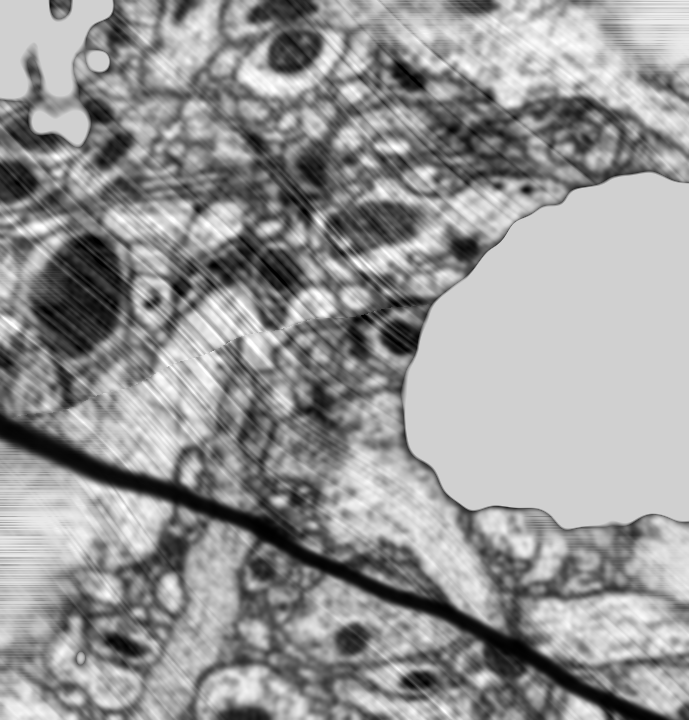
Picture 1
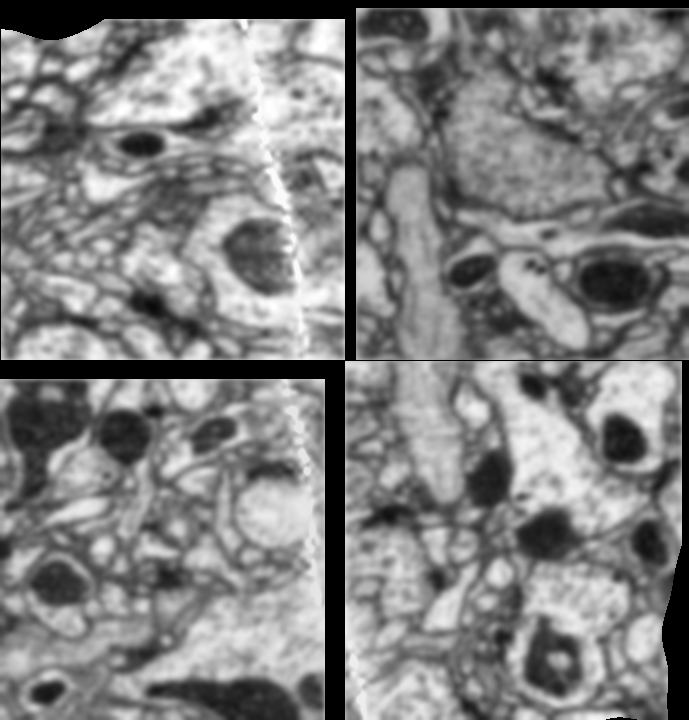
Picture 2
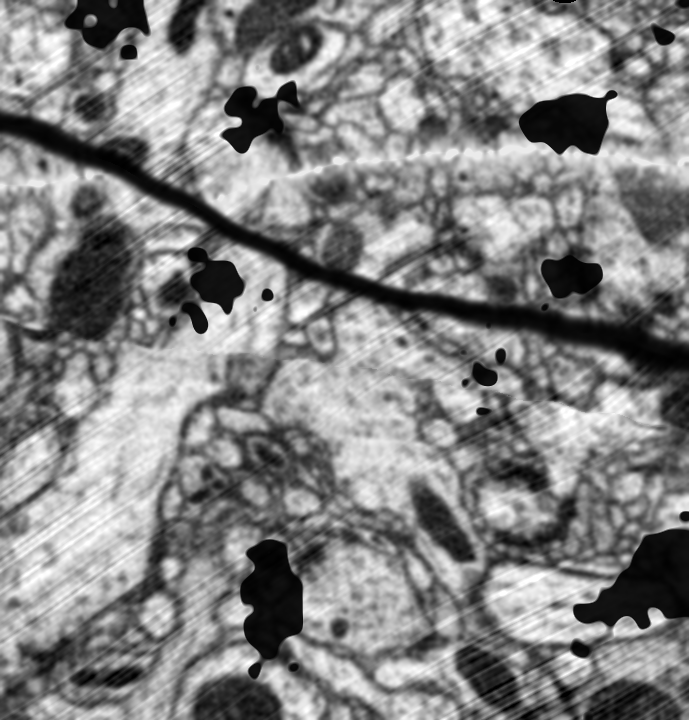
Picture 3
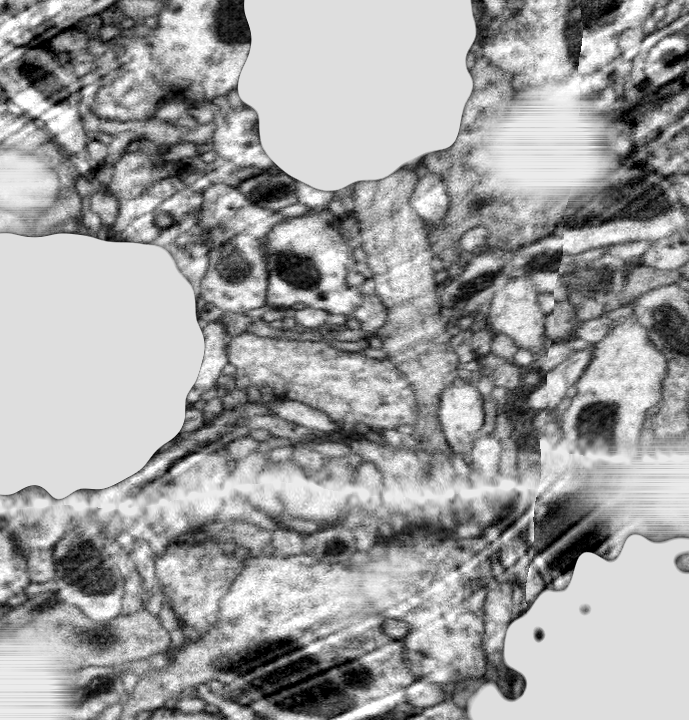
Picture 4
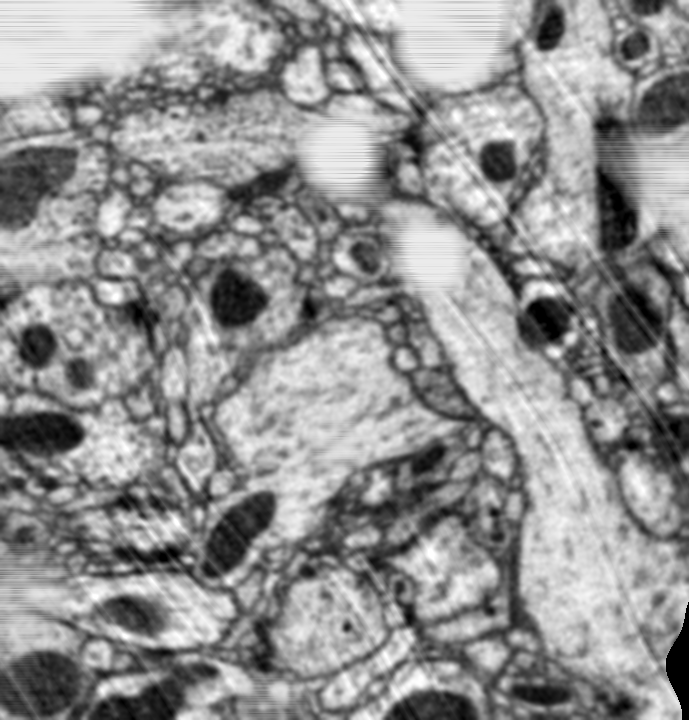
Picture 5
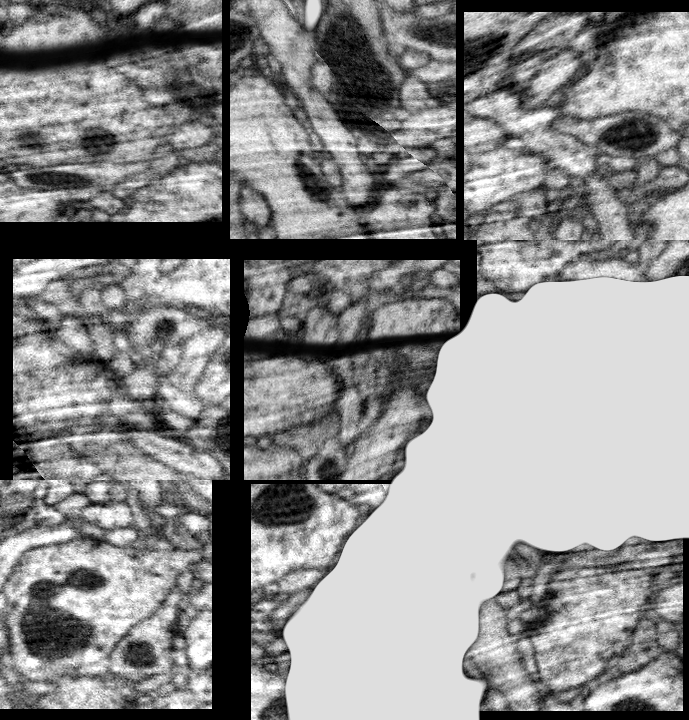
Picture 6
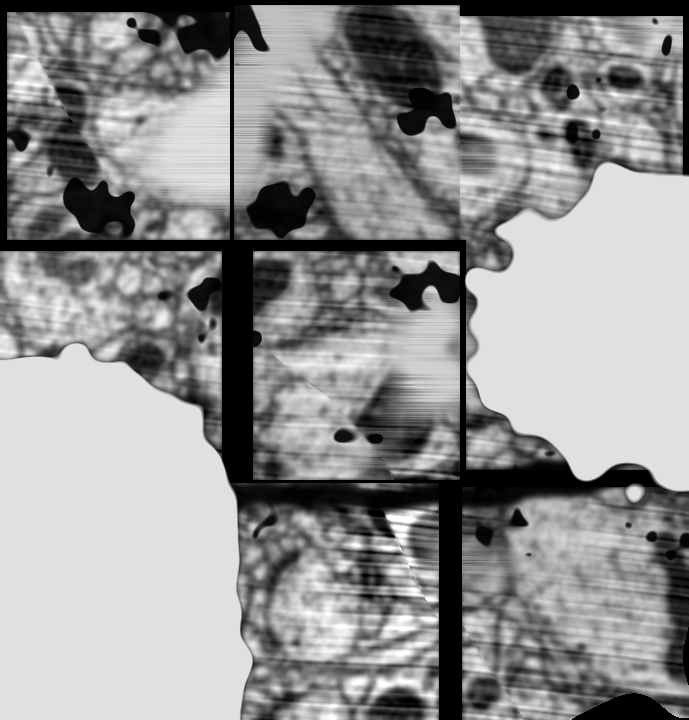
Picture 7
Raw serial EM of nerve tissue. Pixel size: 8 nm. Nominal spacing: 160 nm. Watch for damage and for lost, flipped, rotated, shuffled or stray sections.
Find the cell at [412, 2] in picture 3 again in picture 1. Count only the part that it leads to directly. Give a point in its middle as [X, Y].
[362, 48]

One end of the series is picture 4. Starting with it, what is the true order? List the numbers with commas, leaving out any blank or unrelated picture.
4, 2, 6, 1, 3, 5, 7

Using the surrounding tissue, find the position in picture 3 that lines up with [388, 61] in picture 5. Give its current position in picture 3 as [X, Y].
[329, 59]

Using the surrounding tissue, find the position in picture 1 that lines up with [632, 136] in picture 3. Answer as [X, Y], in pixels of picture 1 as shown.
[635, 101]

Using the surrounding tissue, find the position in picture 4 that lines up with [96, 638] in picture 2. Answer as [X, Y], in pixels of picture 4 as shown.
[132, 632]

